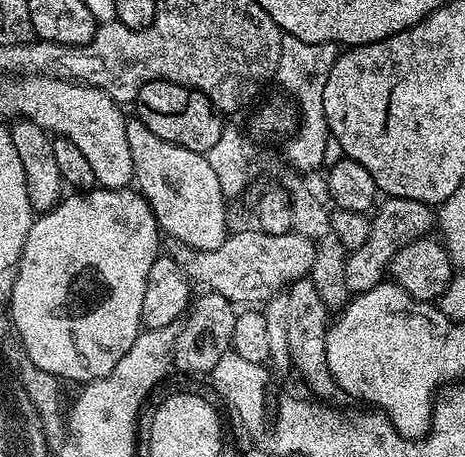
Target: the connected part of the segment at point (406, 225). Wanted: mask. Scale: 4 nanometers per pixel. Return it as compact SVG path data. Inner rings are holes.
M386 196L372 214L367 239L361 247L352 250L346 259L346 281L350 294L366 293L376 285L382 284L394 255L408 241L418 241L420 237L430 236L434 229L434 210L424 201Z

